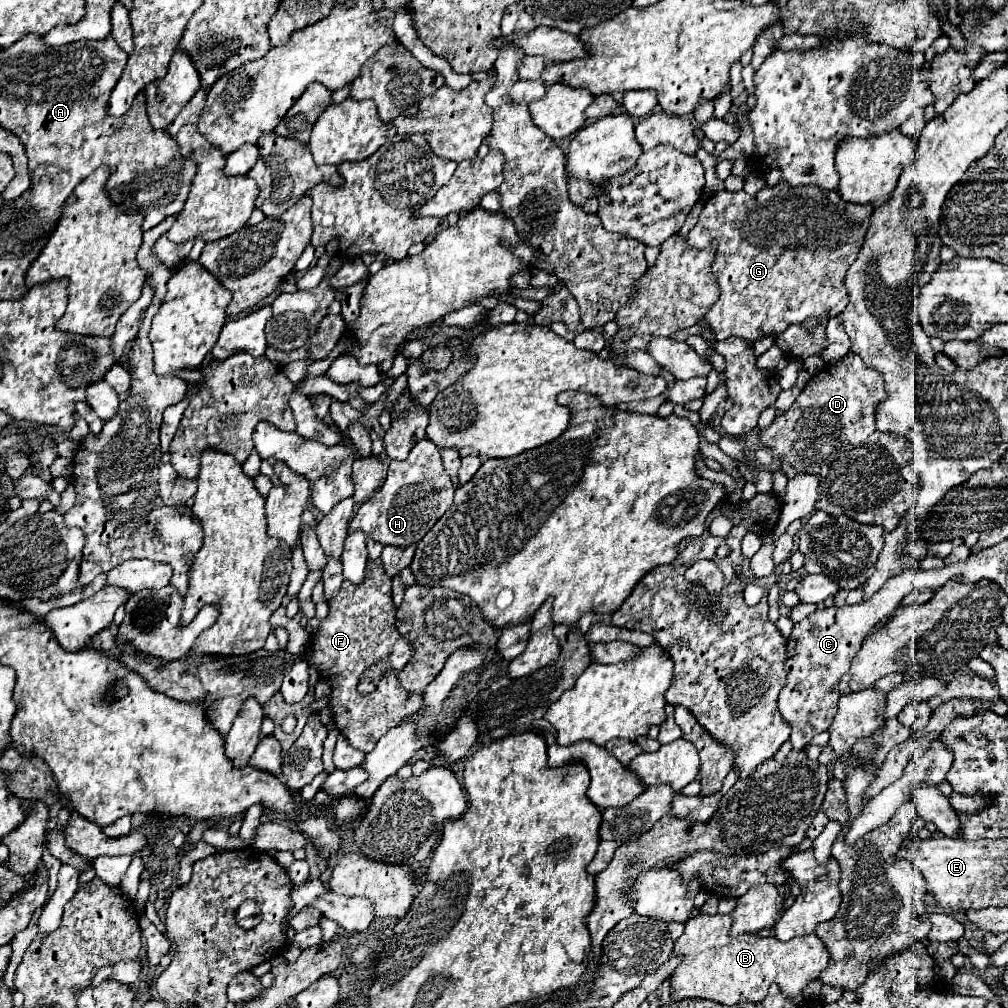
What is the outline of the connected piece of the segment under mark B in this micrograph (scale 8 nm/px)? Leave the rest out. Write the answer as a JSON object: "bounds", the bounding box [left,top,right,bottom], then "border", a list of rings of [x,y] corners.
{"bounds":[671,913,829,1007],"border":[[[701,913],[685,923],[685,933],[675,941],[673,949],[673,953],[683,955],[683,961],[671,975],[671,993],[675,999],[699,997],[723,1005],[741,1001],[761,1003],[767,989],[777,983],[783,997],[793,999],[793,1005],[797,1007],[803,1001],[803,989],[829,965],[829,951],[815,933],[783,943],[775,935],[761,937],[757,933],[743,933],[731,937],[729,927],[731,915],[721,913]]]}

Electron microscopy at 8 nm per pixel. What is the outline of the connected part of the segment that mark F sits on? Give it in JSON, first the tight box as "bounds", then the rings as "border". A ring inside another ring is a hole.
{"bounds":[263,561,421,753],"border":[[[379,561],[369,563],[365,579],[359,585],[347,581],[341,585],[339,593],[329,603],[329,615],[321,621],[321,629],[309,639],[309,645],[305,649],[305,659],[309,663],[309,673],[311,673],[311,685],[307,697],[301,703],[289,705],[283,701],[281,693],[277,693],[263,705],[263,713],[275,721],[273,735],[281,743],[283,751],[287,751],[299,737],[301,729],[307,723],[309,711],[317,713],[327,705],[325,697],[329,699],[335,725],[347,737],[349,745],[363,753],[373,751],[375,743],[379,741],[379,737],[387,733],[387,729],[395,727],[421,707],[421,695],[405,691],[397,679],[397,673],[407,663],[407,659],[411,659],[411,653],[413,651],[409,643],[395,629],[391,577],[385,575]],[[377,663],[385,665],[389,663],[391,671],[381,675],[375,691],[367,695],[361,693],[355,695],[355,679]],[[287,715],[295,715],[297,719],[297,727],[289,735],[281,731],[281,721]]]}

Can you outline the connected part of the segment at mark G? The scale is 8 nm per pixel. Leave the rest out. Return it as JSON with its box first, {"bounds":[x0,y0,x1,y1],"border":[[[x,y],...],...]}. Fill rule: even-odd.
{"bounds":[685,181,871,341],"border":[[[779,181],[775,187],[765,185],[755,195],[749,195],[743,189],[711,195],[685,243],[697,251],[707,249],[711,243],[717,245],[711,273],[717,277],[719,299],[703,317],[713,329],[715,339],[723,341],[729,337],[741,337],[745,341],[757,341],[765,335],[783,333],[789,325],[803,323],[807,317],[837,317],[843,307],[847,307],[843,279],[863,245],[867,233],[865,225],[869,227],[871,213],[871,203],[847,203],[841,199],[839,191],[821,189],[817,185],[791,187],[785,181]]]}

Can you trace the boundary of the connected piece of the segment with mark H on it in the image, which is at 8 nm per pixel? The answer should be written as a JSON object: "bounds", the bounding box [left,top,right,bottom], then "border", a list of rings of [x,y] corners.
{"bounds":[347,439,453,545],"border":[[[421,439],[409,451],[405,461],[389,463],[385,483],[357,509],[355,517],[349,521],[347,533],[363,531],[367,537],[381,545],[415,545],[443,517],[451,503],[453,487],[449,475],[445,473],[439,447],[429,439]]]}

